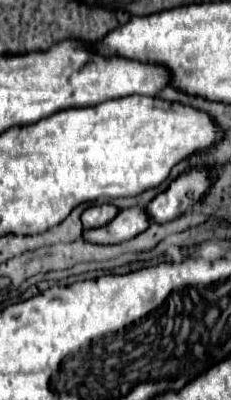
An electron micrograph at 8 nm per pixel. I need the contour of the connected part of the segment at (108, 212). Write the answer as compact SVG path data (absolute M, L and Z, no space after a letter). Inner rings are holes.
M101 204L101 206L89 206L83 214L81 214L81 222L85 228L99 228L105 226L107 222L111 222L117 216L117 208L113 204Z

